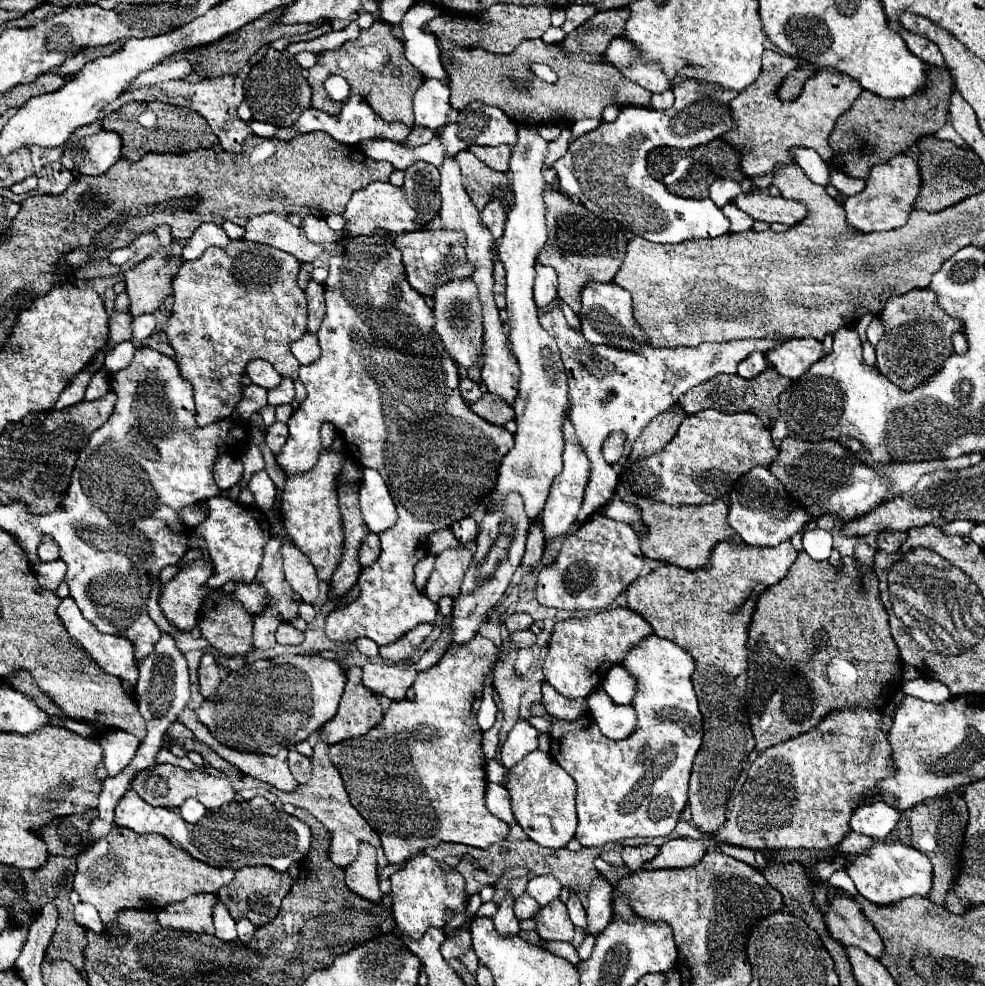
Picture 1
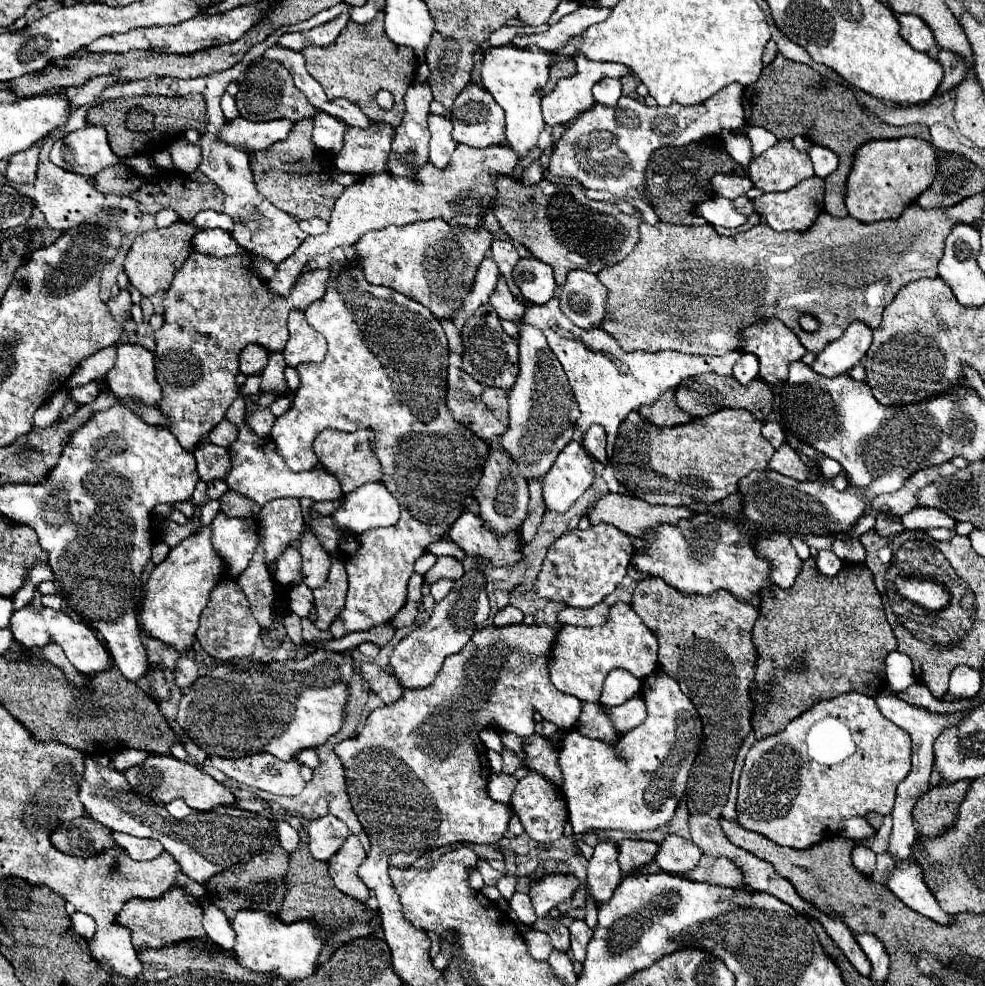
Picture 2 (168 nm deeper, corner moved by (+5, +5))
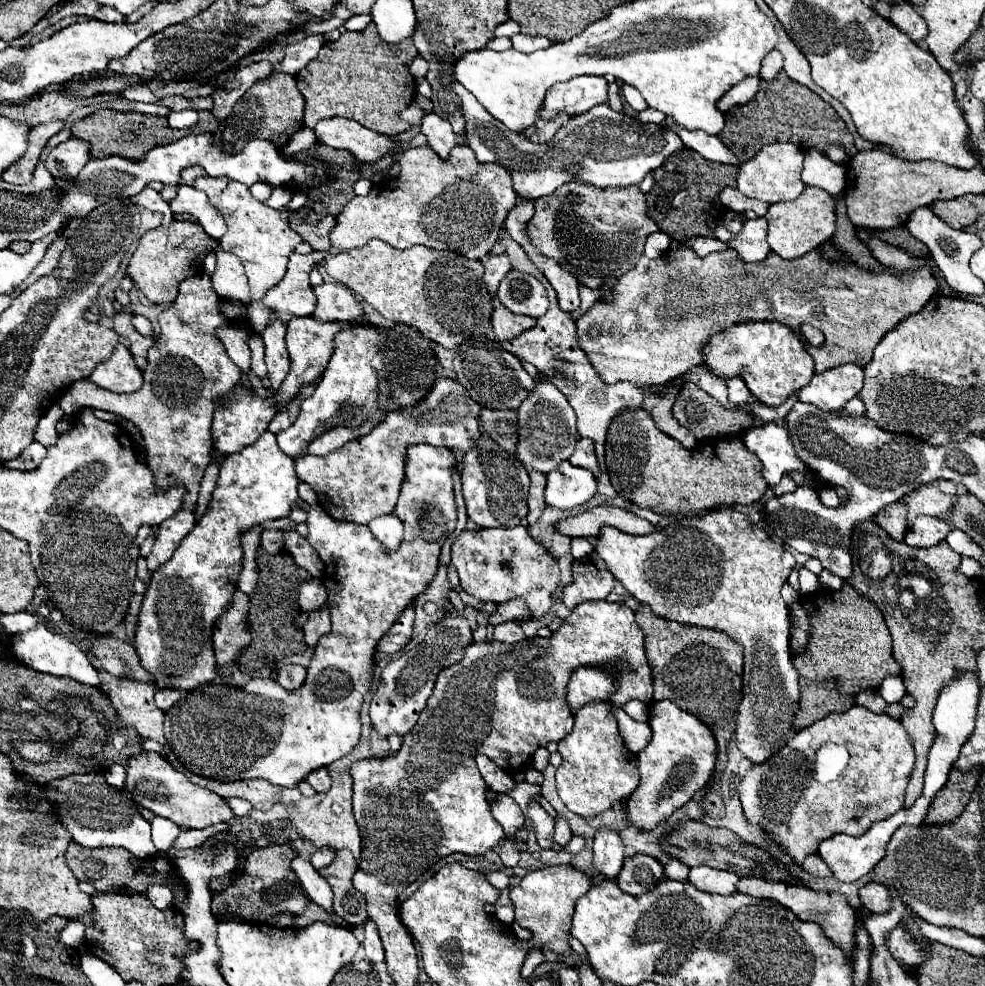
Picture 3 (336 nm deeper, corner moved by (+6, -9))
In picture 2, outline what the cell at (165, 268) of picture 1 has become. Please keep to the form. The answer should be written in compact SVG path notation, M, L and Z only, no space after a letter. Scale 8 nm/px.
M175 221L171 227L165 227L165 229L149 229L145 231L143 235L139 235L129 253L127 253L127 259L125 259L125 273L129 275L129 281L135 289L139 289L141 295L145 297L151 297L153 293L161 291L161 289L169 289L171 287L171 281L173 281L173 275L175 275L175 269L183 265L183 261L193 253L193 235L197 233L199 229L189 223L189 221Z

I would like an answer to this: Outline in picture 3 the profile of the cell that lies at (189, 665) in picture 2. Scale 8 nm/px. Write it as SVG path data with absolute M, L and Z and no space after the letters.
M158 689L156 691L156 705L168 711L180 699L180 689Z

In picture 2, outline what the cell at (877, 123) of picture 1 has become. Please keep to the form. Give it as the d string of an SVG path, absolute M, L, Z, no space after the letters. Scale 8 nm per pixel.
M947 49L939 51L937 61L943 65L943 71L945 71L945 77L943 77L943 83L941 83L941 89L939 89L939 95L941 95L947 89L959 85L967 77L969 69L967 69L967 61L961 55L947 51Z

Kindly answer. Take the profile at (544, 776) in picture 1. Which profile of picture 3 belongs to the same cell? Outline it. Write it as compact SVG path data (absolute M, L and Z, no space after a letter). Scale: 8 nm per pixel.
M538 801L528 803L528 819L534 827L540 849L552 849L554 845L554 817Z

